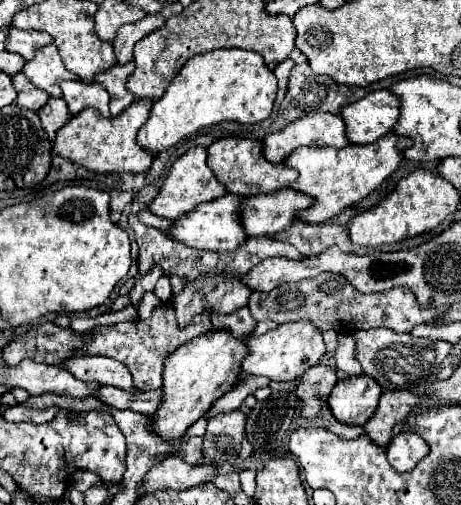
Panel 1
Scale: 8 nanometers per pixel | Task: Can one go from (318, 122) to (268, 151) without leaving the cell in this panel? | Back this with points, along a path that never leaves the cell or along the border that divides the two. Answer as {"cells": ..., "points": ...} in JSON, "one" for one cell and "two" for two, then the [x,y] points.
{"cells":"one","points":[[273,144]]}

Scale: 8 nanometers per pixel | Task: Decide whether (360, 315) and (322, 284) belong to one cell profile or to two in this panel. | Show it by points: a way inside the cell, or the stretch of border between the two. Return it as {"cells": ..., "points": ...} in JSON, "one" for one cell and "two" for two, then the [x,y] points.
{"cells":"one","points":[[344,298]]}

